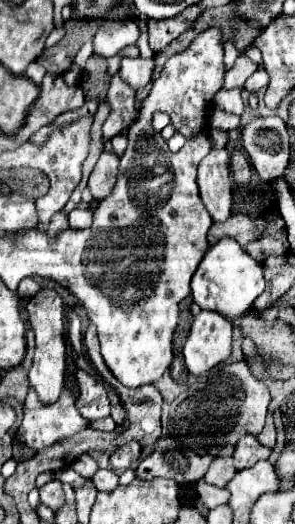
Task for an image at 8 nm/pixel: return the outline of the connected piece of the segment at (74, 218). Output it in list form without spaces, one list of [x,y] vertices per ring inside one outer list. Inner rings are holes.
[[[76,208],[68,214],[70,218],[70,228],[74,230],[84,230],[92,224],[92,212],[88,208]]]

